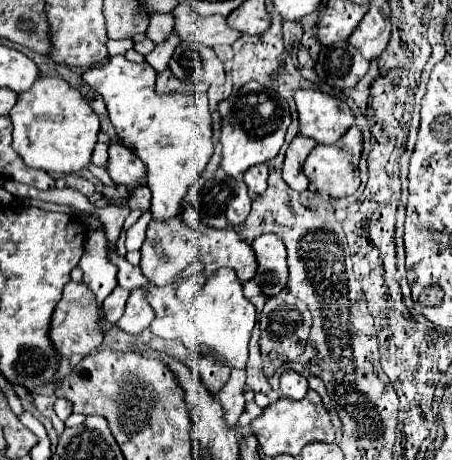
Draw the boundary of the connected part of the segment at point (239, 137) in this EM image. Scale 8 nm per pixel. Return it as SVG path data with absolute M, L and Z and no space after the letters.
M250 81L234 89L228 99L218 103L218 113L222 117L220 167L226 171L228 177L240 177L250 167L274 159L284 143L286 129L290 125L290 111L288 111L286 101L274 89L270 87L266 89L264 85L256 81Z

